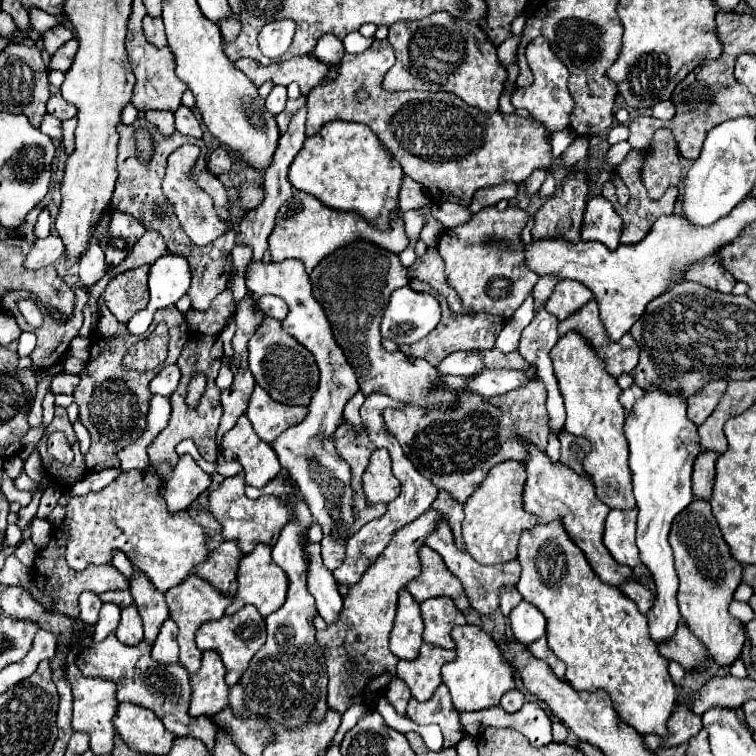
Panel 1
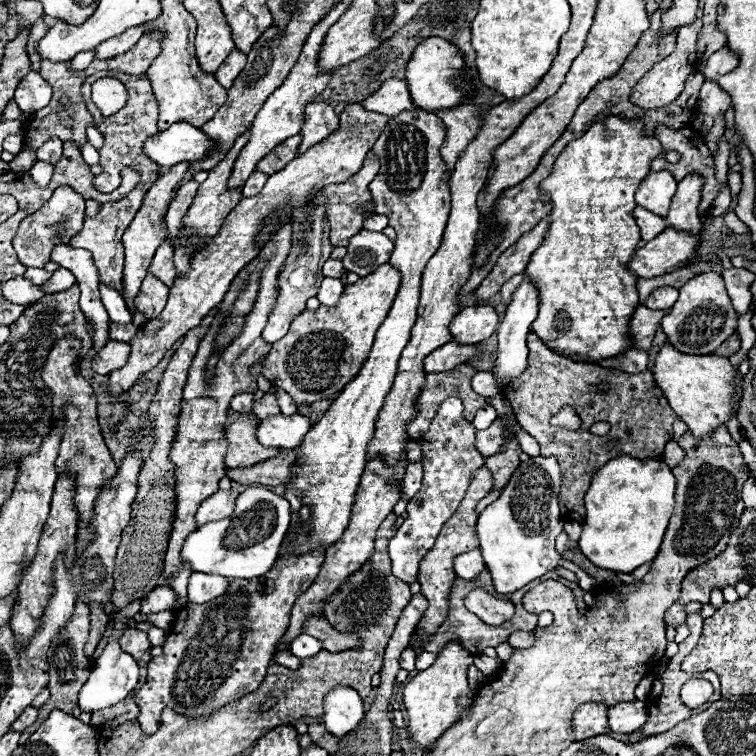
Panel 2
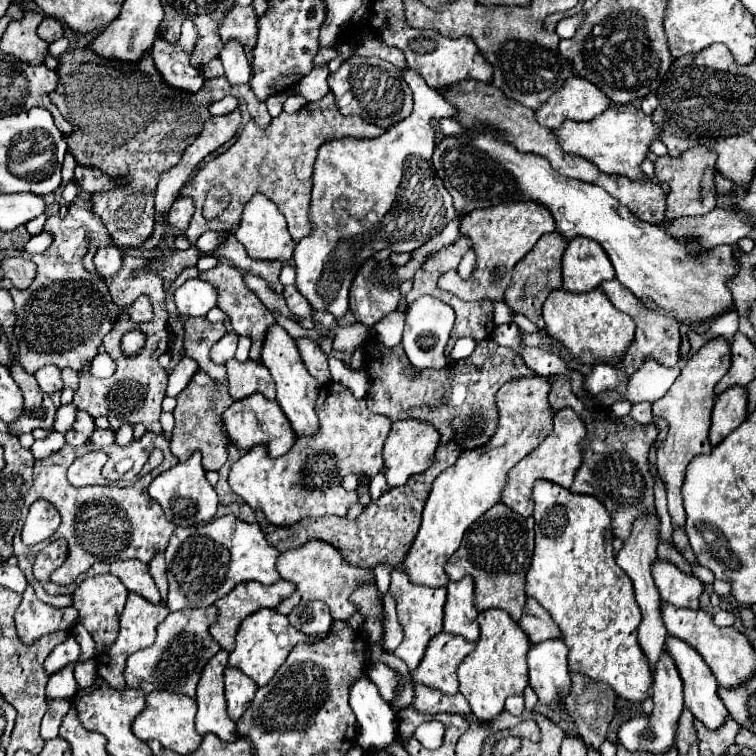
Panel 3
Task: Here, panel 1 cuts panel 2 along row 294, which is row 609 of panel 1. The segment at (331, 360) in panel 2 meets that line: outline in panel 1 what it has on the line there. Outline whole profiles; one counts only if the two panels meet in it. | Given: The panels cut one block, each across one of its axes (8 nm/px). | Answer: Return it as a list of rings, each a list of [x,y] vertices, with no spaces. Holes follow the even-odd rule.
[[[430,510],[400,528],[376,562],[364,572],[362,580],[348,588],[340,620],[328,624],[326,630],[318,630],[318,644],[324,650],[328,670],[328,706],[336,708],[336,712],[344,714],[352,704],[374,708],[374,702],[384,696],[386,686],[390,684],[390,680],[384,678],[396,676],[398,658],[388,648],[388,636],[396,616],[396,598],[400,588],[420,574],[418,548],[436,528],[438,516],[436,510]]]

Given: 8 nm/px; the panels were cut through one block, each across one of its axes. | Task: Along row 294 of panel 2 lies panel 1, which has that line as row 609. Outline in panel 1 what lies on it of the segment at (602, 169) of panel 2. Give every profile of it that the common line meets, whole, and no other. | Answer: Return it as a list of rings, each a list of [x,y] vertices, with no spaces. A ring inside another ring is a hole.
[[[558,520],[522,532],[518,562],[522,566],[522,576],[516,588],[526,602],[534,604],[544,614],[550,650],[566,664],[566,680],[576,690],[604,690],[614,704],[614,712],[624,724],[628,724],[642,736],[656,734],[664,738],[666,720],[672,714],[678,690],[668,674],[668,660],[660,656],[658,646],[648,640],[646,616],[640,614],[636,604],[632,604],[632,600],[628,600],[628,596],[624,596],[616,586],[604,584],[592,572],[582,550],[576,548],[576,544],[568,538],[568,532]]]

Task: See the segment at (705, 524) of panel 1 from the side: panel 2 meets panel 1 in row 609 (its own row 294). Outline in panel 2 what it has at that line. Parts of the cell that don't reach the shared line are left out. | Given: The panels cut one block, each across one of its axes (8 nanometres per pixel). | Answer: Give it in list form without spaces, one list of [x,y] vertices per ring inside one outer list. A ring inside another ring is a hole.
[[[702,272],[680,286],[680,298],[672,306],[670,314],[664,316],[662,328],[668,342],[684,354],[712,354],[728,336],[736,330],[736,312],[724,288],[724,280],[718,272]]]

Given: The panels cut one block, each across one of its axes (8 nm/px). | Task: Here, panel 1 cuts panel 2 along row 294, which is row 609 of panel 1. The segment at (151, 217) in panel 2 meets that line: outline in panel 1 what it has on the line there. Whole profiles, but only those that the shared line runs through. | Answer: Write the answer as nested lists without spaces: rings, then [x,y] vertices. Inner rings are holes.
[[[134,604],[122,610],[122,618],[116,628],[116,638],[126,646],[136,646],[138,640],[144,638],[142,636],[142,620],[140,620],[140,614]]]

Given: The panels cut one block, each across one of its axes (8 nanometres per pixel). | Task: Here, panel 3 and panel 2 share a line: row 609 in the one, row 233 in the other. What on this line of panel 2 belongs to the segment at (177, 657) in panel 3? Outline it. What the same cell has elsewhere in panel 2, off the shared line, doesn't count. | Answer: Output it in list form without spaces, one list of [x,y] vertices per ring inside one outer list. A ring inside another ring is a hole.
[[[246,130],[244,134],[240,134],[232,146],[232,150],[228,152],[228,156],[208,172],[208,180],[200,184],[200,190],[192,202],[192,206],[188,208],[188,214],[184,216],[184,226],[186,226],[186,232],[190,232],[190,236],[202,236],[204,238],[204,244],[220,230],[220,224],[226,220],[228,212],[242,200],[242,188],[234,188],[234,190],[228,190],[228,180],[232,176],[232,168],[234,168],[234,162],[240,154],[240,150],[244,148],[244,144],[248,144],[250,140],[250,130]]]

